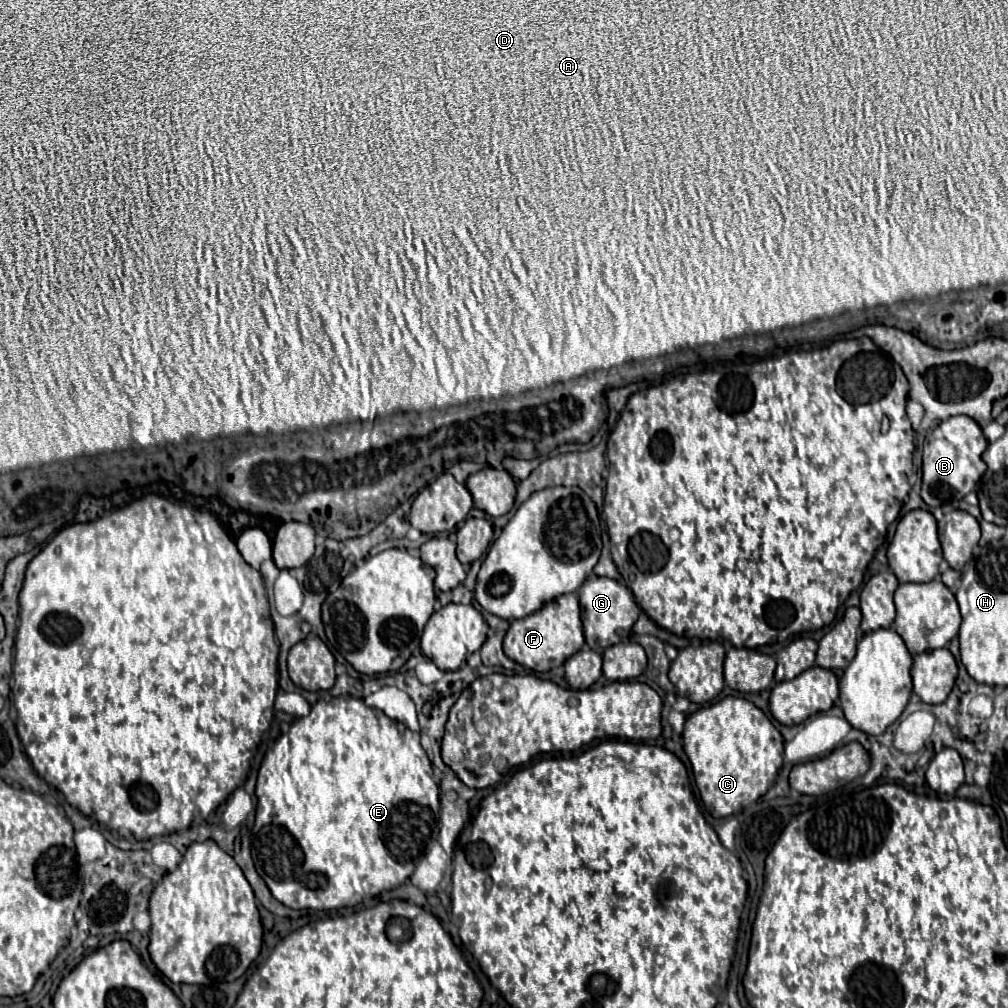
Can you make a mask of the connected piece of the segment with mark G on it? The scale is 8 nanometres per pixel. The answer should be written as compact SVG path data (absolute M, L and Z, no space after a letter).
M591 575L579 589L579 603L581 603L581 621L585 631L585 643L595 651L603 653L607 647L621 643L631 635L633 623L639 617L639 607L635 605L633 593L615 579Z

